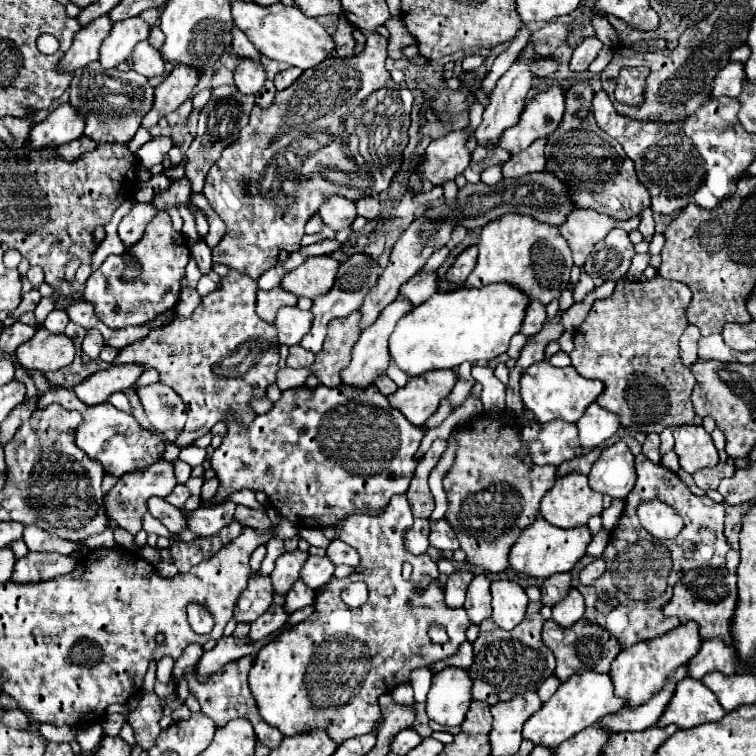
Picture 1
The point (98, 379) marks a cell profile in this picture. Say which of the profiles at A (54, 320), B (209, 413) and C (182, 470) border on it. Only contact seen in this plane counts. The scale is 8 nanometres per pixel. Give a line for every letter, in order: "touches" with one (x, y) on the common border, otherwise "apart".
A: apart
B: touches (130, 363)
C: apart

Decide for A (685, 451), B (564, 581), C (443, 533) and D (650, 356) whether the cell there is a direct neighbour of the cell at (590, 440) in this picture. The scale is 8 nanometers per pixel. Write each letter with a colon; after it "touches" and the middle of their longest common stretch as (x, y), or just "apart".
A: apart
B: apart
C: apart
D: touches (611, 412)

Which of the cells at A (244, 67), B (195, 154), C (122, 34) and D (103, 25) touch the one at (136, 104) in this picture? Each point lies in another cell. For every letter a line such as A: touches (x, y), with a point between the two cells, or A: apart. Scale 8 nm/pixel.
A: apart
B: apart
C: touches (103, 67)
D: touches (84, 66)

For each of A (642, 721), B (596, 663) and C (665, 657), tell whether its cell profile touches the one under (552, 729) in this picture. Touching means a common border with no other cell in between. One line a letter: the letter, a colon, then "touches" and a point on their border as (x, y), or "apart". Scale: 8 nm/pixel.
A: touches (610, 714)
B: touches (585, 671)
C: touches (614, 692)

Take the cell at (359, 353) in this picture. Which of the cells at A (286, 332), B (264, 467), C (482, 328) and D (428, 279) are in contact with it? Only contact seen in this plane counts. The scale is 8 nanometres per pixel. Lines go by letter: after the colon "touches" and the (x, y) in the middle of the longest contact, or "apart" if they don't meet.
A: apart
B: touches (356, 387)
C: touches (393, 329)
D: touches (407, 300)

